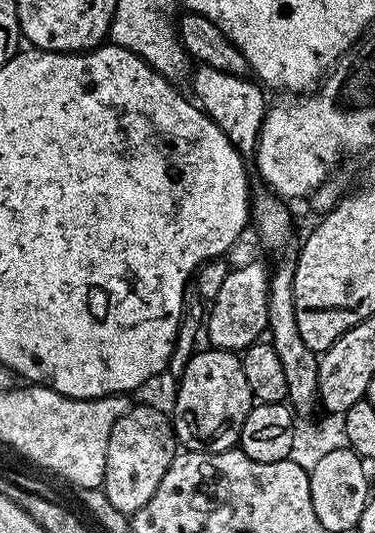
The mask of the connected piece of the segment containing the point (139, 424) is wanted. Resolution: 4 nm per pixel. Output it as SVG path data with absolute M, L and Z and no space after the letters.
M131 406L124 417L120 417L116 425L112 425L101 494L108 497L108 501L121 515L133 516L134 512L144 509L152 493L156 493L179 447L178 440L174 438L174 424L167 412L165 415L158 407Z

